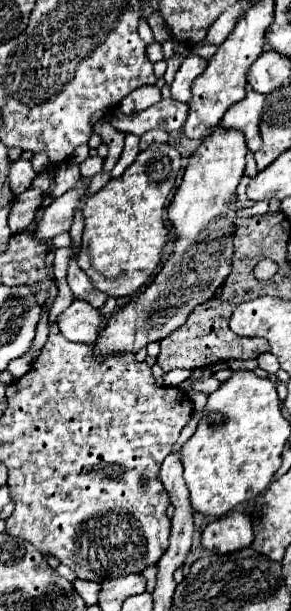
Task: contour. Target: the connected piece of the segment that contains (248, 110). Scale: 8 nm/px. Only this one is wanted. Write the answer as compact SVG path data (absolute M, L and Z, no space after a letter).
M249 90L247 96L241 102L235 102L223 116L221 128L223 130L239 130L243 132L247 140L247 148L251 152L257 152L261 148L261 136L259 136L259 116L263 108L265 96Z

